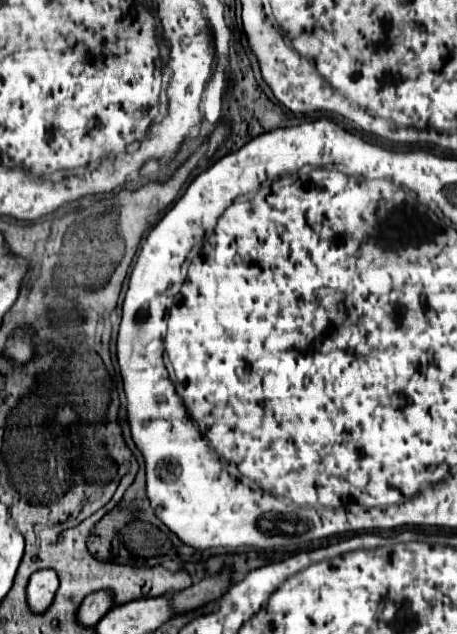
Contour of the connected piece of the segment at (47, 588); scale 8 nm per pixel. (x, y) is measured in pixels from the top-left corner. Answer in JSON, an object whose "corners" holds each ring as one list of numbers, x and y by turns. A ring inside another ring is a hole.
{"corners":[[44,568,40,572,34,572,28,582,28,604,32,612,36,614,40,614,40,610,44,612,52,604,56,590,58,590,56,570]]}

